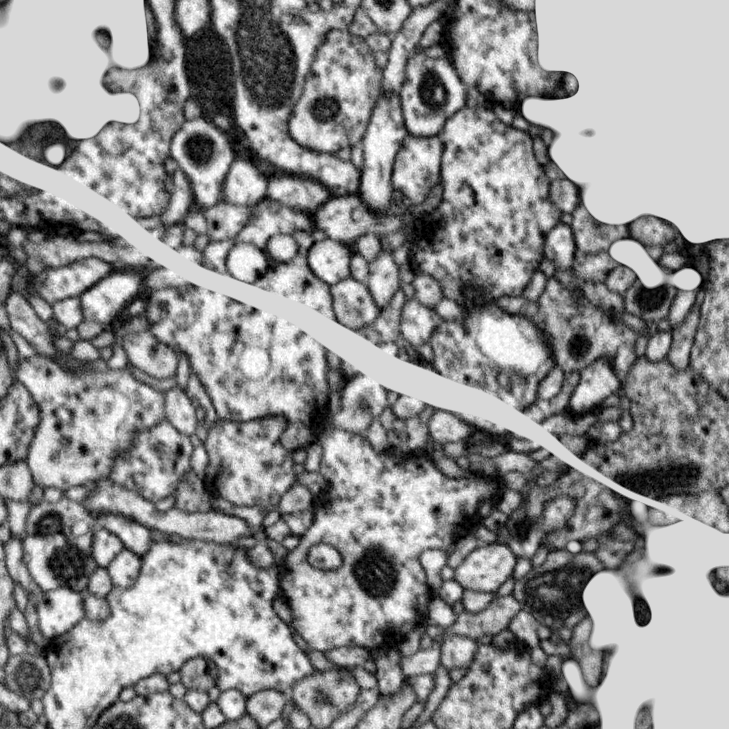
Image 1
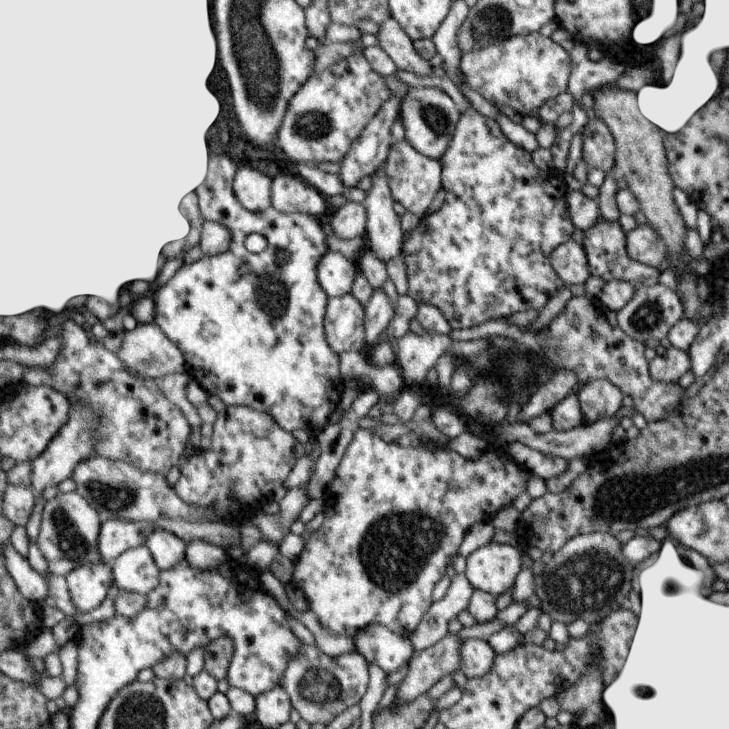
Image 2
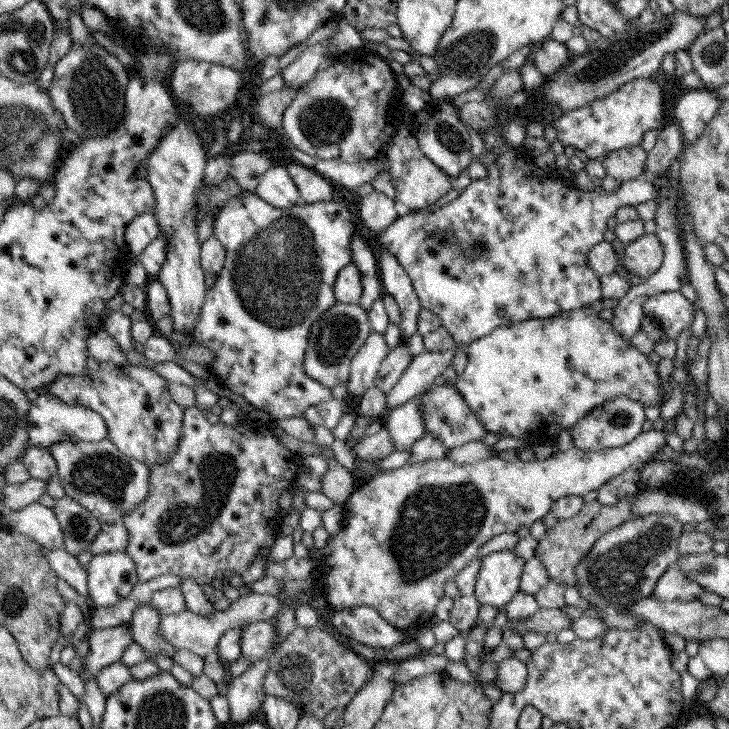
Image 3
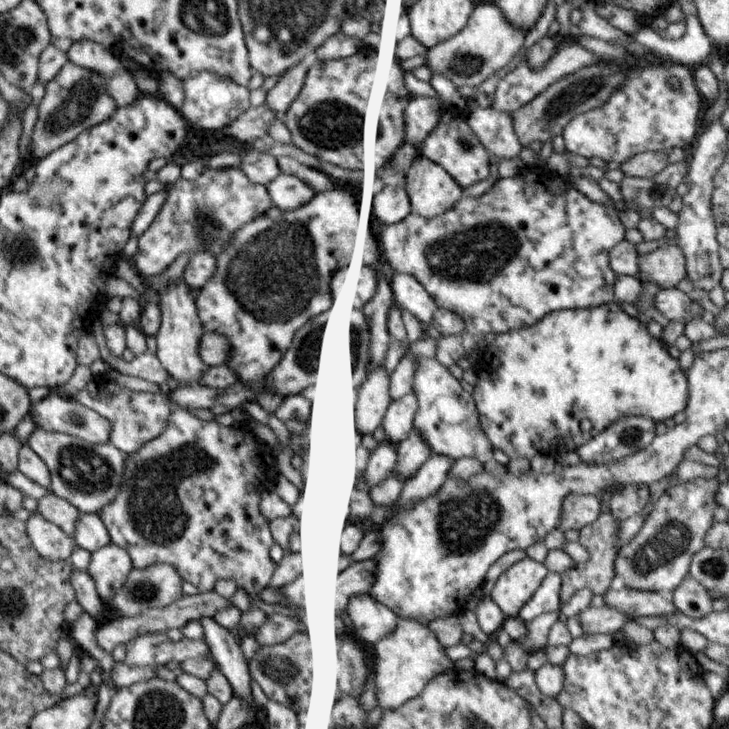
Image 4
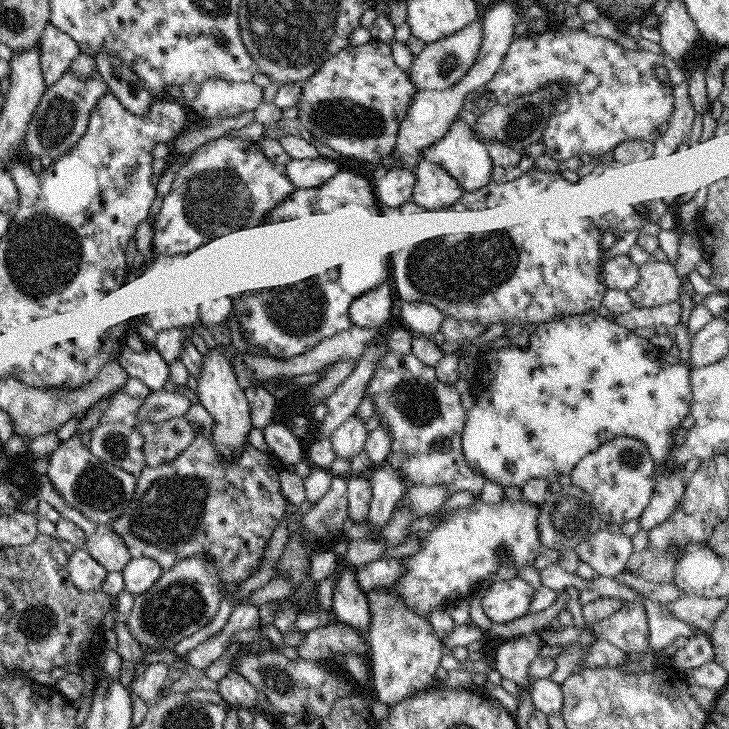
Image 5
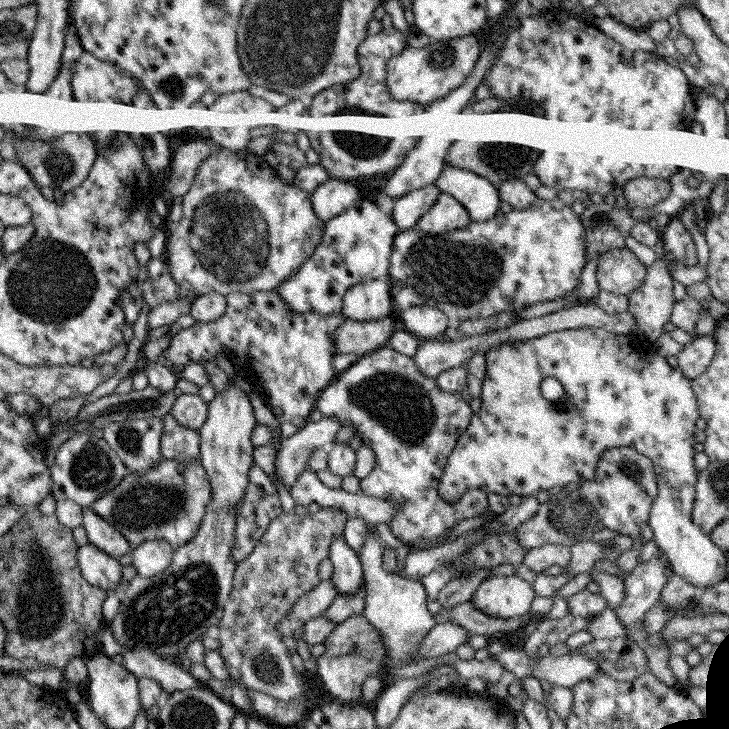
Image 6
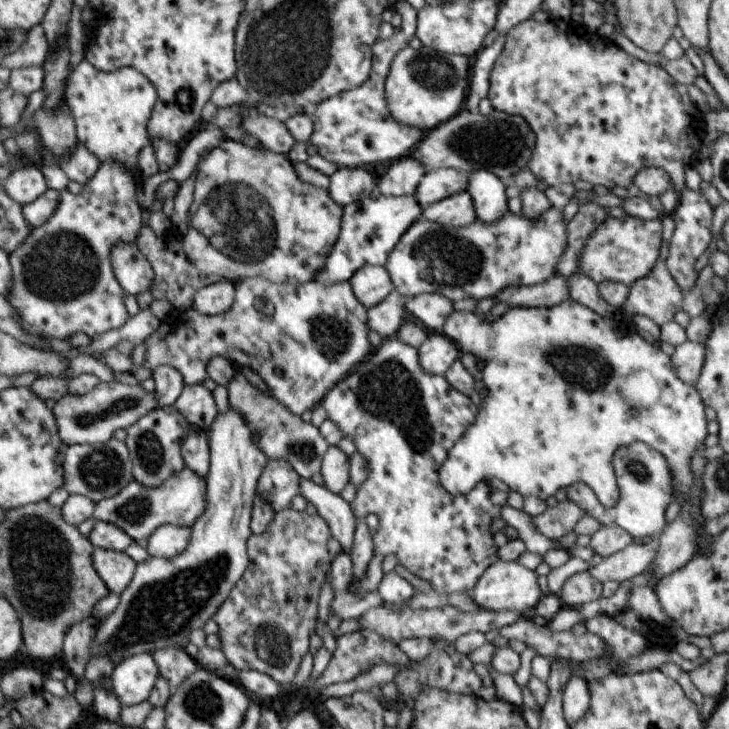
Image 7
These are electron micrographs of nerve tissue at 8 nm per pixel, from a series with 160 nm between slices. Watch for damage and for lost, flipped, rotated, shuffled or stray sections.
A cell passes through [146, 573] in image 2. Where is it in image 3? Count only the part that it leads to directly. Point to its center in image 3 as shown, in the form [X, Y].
[145, 627]

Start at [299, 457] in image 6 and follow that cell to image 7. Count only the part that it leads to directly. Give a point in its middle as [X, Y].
[279, 484]

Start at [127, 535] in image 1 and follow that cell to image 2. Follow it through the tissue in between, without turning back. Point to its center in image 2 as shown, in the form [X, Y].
[168, 551]

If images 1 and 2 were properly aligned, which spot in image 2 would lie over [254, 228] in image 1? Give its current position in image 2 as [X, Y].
[249, 236]

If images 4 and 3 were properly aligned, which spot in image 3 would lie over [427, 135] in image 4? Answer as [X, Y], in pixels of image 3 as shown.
[421, 134]

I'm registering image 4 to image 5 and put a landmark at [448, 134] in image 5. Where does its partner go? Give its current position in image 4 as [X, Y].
[457, 141]

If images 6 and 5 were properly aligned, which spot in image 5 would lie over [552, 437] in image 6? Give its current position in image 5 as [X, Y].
[556, 437]

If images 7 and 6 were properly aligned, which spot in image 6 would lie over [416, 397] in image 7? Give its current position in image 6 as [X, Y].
[415, 409]

